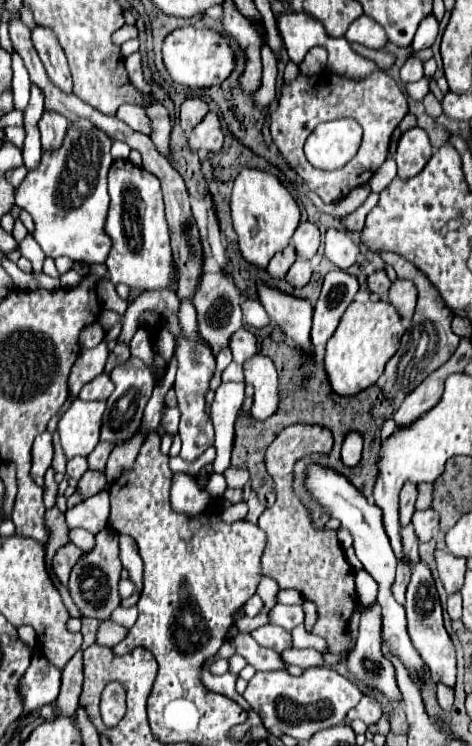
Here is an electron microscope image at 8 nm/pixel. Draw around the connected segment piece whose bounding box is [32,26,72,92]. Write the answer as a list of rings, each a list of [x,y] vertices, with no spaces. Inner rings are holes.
[[[36,26],[36,28],[32,28],[32,44],[34,44],[36,52],[40,54],[40,60],[46,68],[50,80],[60,90],[72,92],[70,90],[70,68],[68,68],[64,50],[58,44],[56,34],[46,26]]]

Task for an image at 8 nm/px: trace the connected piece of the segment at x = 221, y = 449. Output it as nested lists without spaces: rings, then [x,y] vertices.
[[[220,384],[214,392],[212,402],[212,422],[216,428],[216,460],[214,472],[222,474],[230,466],[232,454],[232,436],[234,436],[234,420],[244,402],[244,386],[242,384]]]

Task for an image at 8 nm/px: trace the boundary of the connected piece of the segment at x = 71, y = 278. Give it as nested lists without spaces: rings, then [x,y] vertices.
[[[70,270],[70,272],[66,272],[66,274],[60,276],[62,288],[76,288],[80,284],[80,280],[82,280],[82,274],[78,274],[74,270]]]

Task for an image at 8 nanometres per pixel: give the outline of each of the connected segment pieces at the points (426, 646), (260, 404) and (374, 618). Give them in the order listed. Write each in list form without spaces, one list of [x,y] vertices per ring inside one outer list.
[[[422,562],[410,564],[410,582],[408,582],[408,590],[406,590],[404,608],[406,608],[406,616],[408,616],[408,634],[410,634],[416,650],[420,652],[424,664],[428,666],[430,676],[434,678],[434,682],[442,682],[442,684],[454,688],[454,684],[456,684],[454,644],[442,622],[442,608],[440,608],[440,598],[438,598],[436,586],[434,586],[432,572]]]
[[[258,352],[243,365],[246,382],[255,387],[254,406],[250,414],[256,420],[266,420],[278,410],[278,374],[276,368],[267,356]]]
[[[378,604],[364,608],[360,618],[358,644],[348,660],[350,672],[368,688],[382,690],[388,698],[400,700],[400,690],[394,682],[394,668],[384,662],[380,650],[380,610]]]

